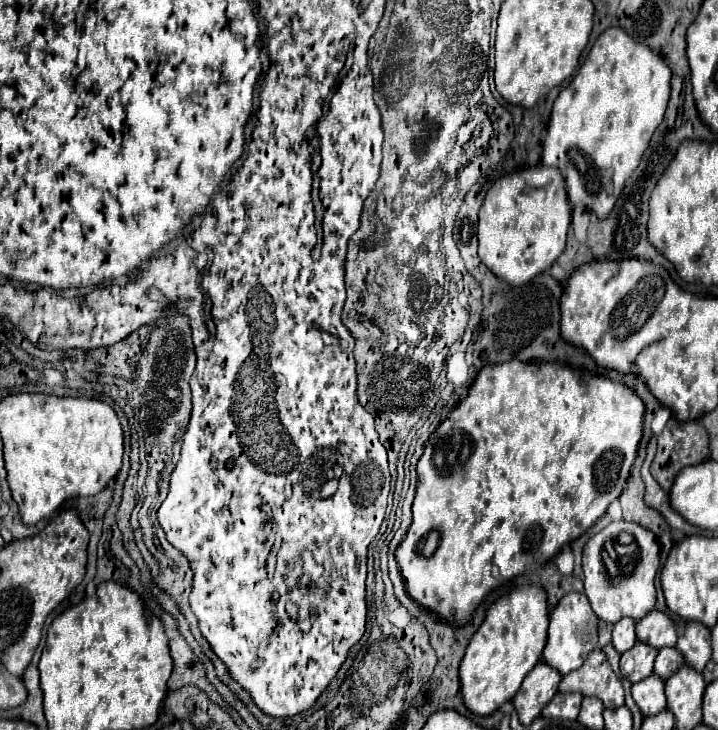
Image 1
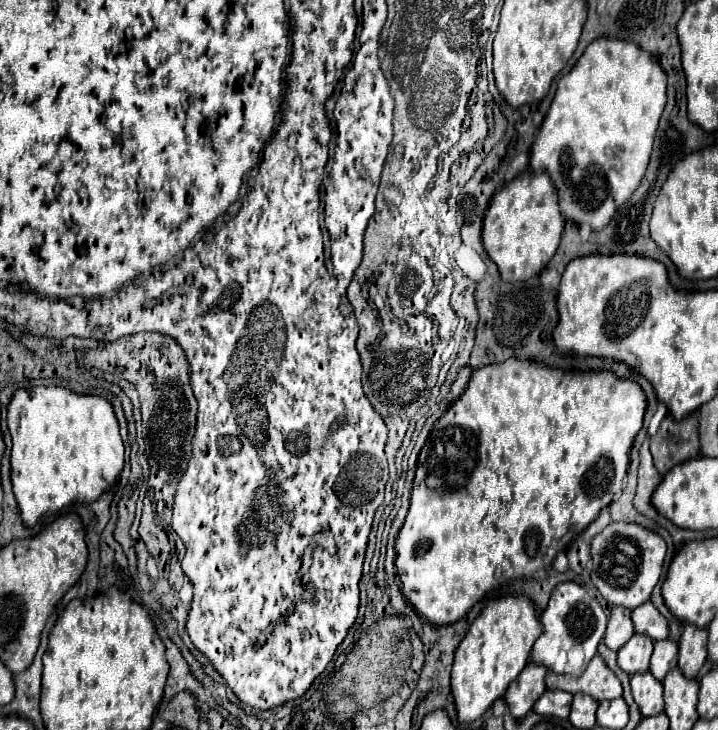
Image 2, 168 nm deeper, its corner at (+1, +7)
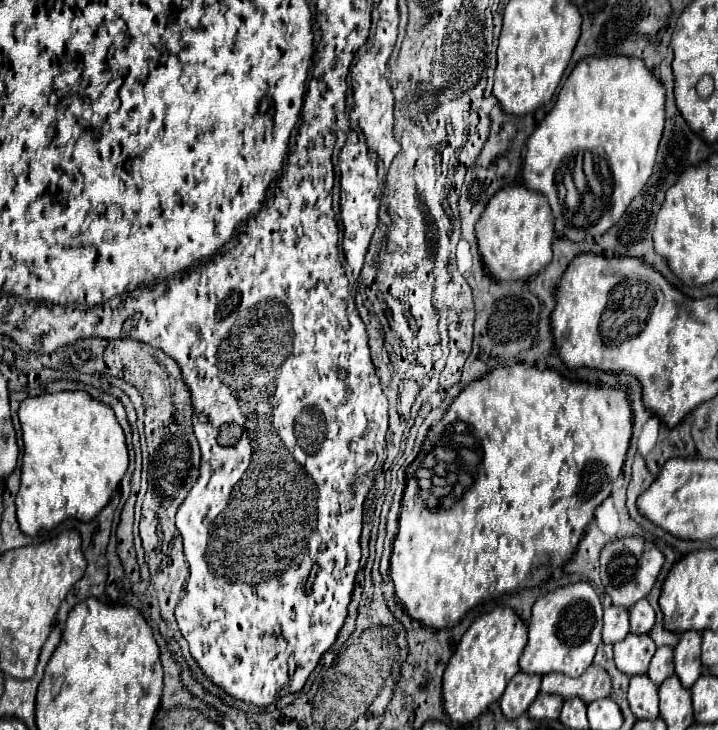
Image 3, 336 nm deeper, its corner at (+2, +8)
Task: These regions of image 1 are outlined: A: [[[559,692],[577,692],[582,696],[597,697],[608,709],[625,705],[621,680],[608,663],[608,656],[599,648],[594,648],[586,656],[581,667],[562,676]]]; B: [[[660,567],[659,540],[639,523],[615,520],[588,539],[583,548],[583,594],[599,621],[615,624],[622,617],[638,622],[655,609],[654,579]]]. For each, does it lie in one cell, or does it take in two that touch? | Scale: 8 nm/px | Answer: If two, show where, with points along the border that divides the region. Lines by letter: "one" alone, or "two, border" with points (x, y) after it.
A: one
B: one

